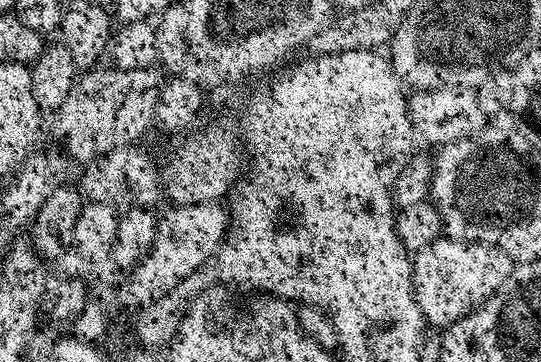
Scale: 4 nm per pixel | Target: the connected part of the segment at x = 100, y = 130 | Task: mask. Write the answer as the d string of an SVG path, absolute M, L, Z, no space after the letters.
M97 68L79 78L66 97L63 112L68 113L66 152L73 162L87 163L115 149L139 142L139 137L154 125L156 94L162 77L155 68Z

